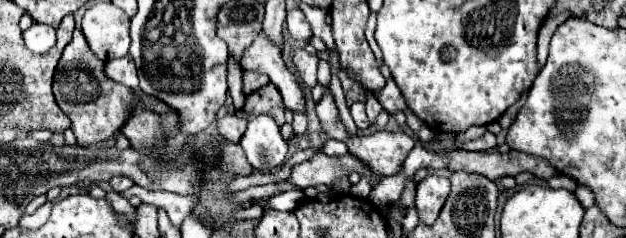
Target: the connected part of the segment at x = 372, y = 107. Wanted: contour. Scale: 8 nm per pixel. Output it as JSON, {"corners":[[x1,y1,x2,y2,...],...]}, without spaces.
{"corners":[[366,94,368,100,366,100,366,114,368,114,368,120,370,120,370,126,376,124,376,116,384,110,382,104,372,96,372,94]]}

